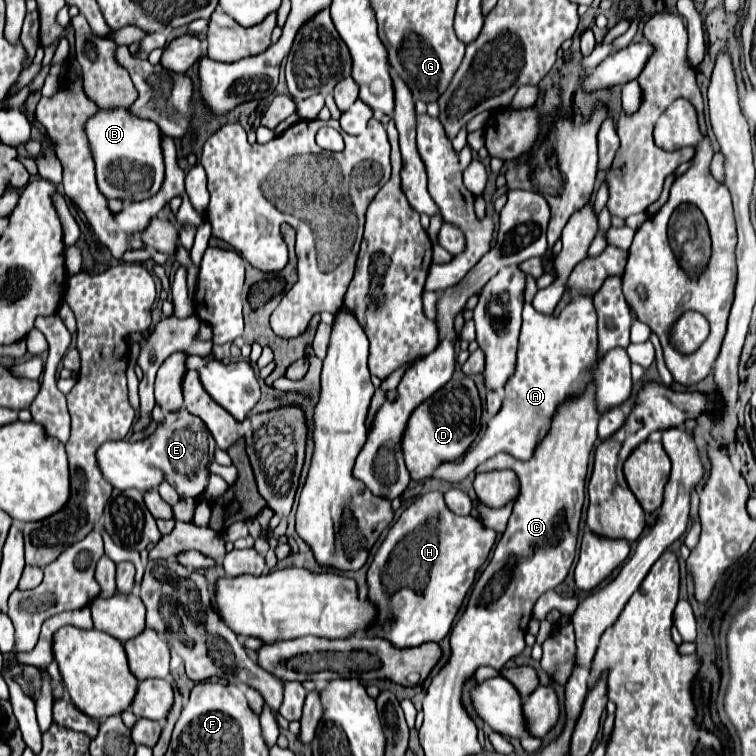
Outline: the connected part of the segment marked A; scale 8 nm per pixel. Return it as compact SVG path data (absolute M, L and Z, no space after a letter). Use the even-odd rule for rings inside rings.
M591 299L571 301L571 305L565 305L557 321L547 323L547 319L551 317L535 311L531 303L525 302L517 371L505 387L507 399L501 411L487 423L479 443L475 443L459 461L441 463L431 473L431 479L461 483L479 463L499 451L527 461L535 451L535 445L547 435L557 403L571 395L579 395L589 381L595 381L597 385L597 407L601 413L631 397L631 361L626 349L615 348L601 359L597 357L597 317Z

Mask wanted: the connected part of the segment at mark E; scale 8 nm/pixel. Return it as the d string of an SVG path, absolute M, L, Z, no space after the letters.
M181 409L179 413L169 413L167 419L157 427L157 431L137 443L131 441L107 441L103 443L95 457L101 475L115 487L115 489L129 489L135 487L141 493L153 487L159 487L163 479L167 479L179 493L181 499L187 497L199 497L205 491L207 477L209 477L209 465L213 461L213 447L211 433L207 433L207 427L199 417L191 417L187 409Z

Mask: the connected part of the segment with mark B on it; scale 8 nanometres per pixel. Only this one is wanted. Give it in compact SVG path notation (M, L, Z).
M99 107L97 113L85 121L83 131L87 135L91 157L95 161L97 187L107 199L121 199L125 203L143 201L153 197L161 189L165 173L161 129L153 121L141 119L125 107Z

